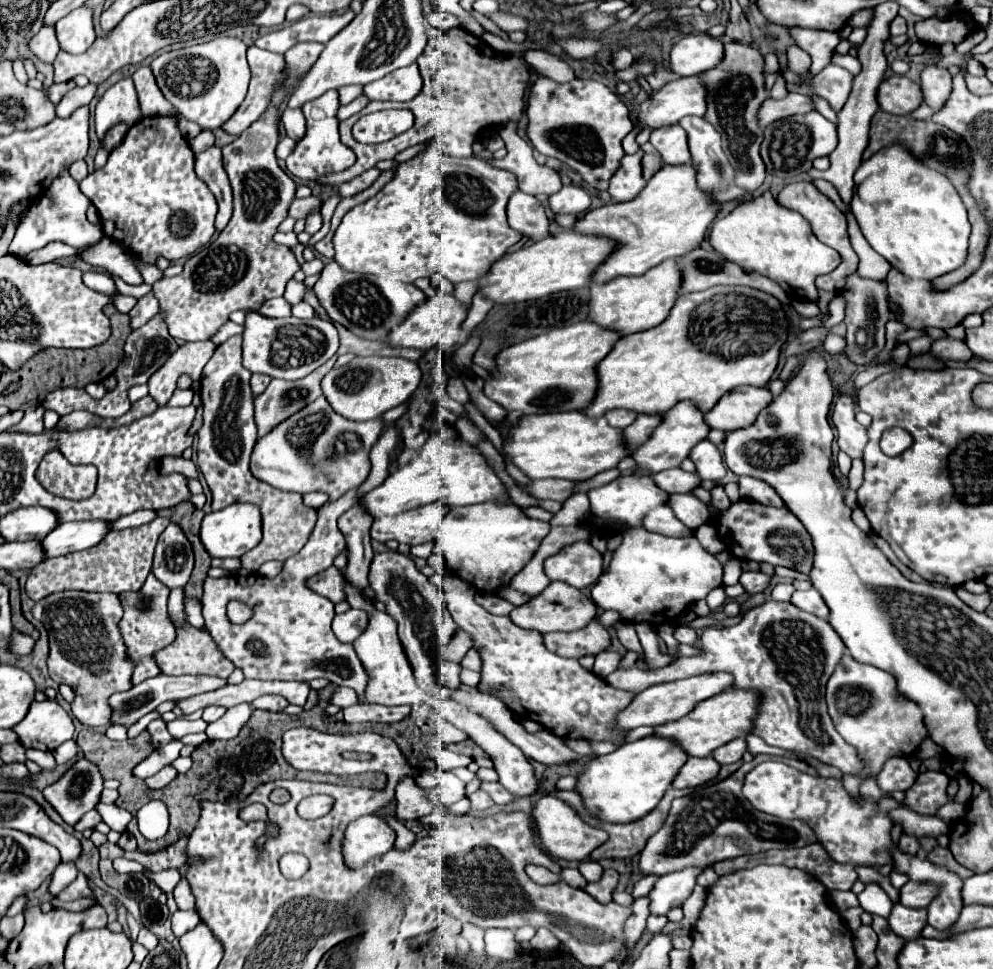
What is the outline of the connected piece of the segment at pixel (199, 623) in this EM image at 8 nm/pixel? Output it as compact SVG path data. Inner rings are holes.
M185 599L185 611L187 611L187 621L197 627L203 629L203 615L201 615L201 603L193 601L193 599Z

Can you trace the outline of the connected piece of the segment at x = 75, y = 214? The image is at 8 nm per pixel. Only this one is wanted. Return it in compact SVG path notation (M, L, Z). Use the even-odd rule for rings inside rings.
M63 171L53 181L49 191L30 205L8 252L18 257L26 257L30 252L45 247L49 241L63 241L71 247L85 247L89 243L97 243L101 239L101 223L87 221L85 213L89 205L89 197L79 189L79 183L69 175L69 171Z

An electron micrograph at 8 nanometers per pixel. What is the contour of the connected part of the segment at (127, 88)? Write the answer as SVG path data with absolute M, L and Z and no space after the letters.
M125 77L111 85L95 107L95 129L98 139L115 123L133 125L141 119L137 93L131 77Z

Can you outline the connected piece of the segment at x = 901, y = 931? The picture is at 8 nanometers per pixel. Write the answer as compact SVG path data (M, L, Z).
M893 905L891 909L891 915L887 917L887 923L889 923L889 929L903 937L905 941L911 941L911 939L917 939L923 931L923 927L927 925L927 911L925 909L909 909L909 907L903 907L903 905Z

